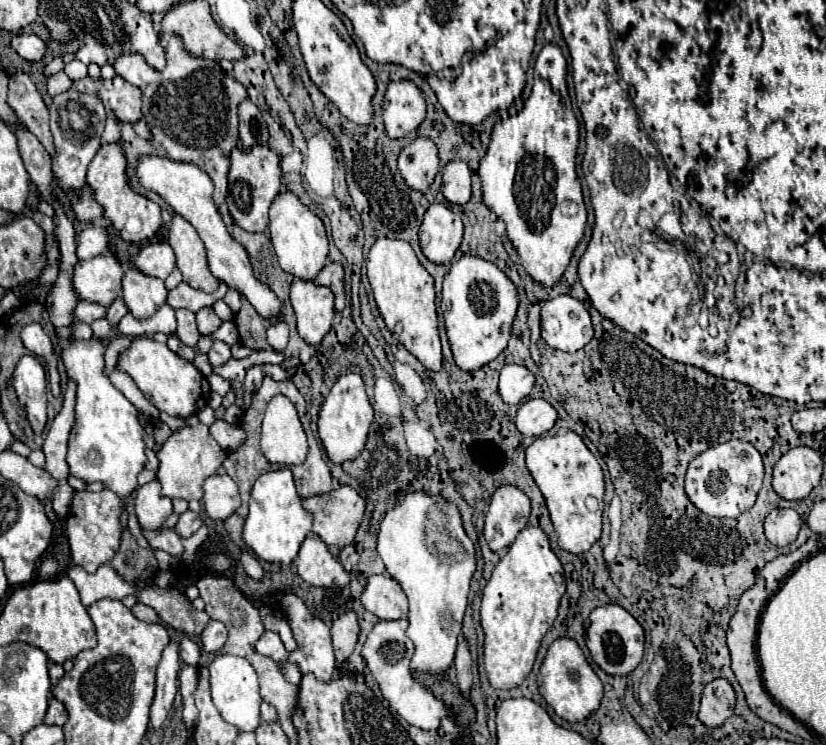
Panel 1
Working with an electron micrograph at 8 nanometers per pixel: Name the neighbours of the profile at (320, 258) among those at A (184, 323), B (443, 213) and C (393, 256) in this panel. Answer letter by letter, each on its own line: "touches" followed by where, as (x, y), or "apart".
A: apart
B: apart
C: apart

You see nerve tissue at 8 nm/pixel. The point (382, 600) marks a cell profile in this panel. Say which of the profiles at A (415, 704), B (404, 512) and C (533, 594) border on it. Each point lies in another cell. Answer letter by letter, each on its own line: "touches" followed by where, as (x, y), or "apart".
A: touches (394, 619)
B: touches (402, 590)
C: apart

